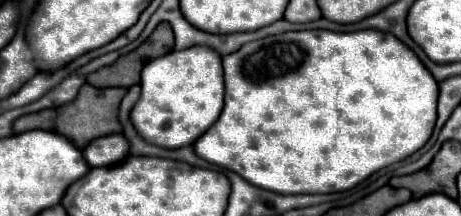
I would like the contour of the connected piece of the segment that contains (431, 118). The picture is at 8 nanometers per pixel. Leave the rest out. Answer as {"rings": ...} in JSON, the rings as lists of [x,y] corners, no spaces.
{"rings":[[[299,30],[299,32],[283,32],[277,36],[267,36],[265,40],[253,40],[241,46],[237,52],[223,56],[225,68],[225,108],[219,120],[193,144],[197,156],[203,160],[217,164],[221,168],[233,170],[239,176],[245,176],[251,184],[259,188],[269,188],[271,192],[281,194],[329,194],[351,190],[373,172],[395,164],[399,160],[415,154],[429,138],[437,120],[437,80],[433,74],[421,64],[417,54],[395,38],[389,32],[381,30],[357,30],[357,32],[331,32],[331,30]]]}

